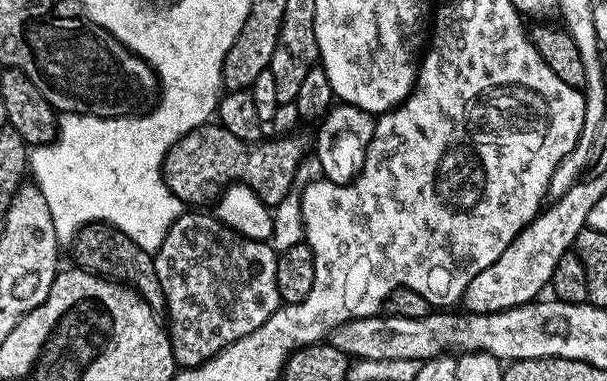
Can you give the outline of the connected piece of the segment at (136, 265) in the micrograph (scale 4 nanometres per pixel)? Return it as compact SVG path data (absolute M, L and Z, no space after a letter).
M91 223L81 228L76 239L71 244L73 259L78 268L90 271L93 275L103 275L114 283L124 283L126 287L132 287L141 295L141 300L150 309L158 313L165 311L165 294L163 285L159 285L159 273L155 273L153 255L150 252L139 249L131 237L127 237L122 231L114 227L107 227L103 223Z

